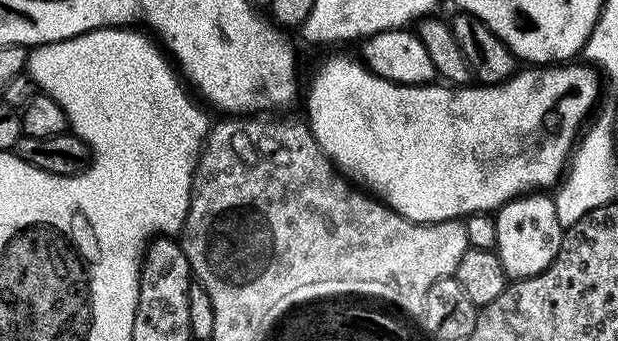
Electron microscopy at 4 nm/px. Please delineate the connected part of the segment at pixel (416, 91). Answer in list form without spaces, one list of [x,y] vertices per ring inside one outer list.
[[[330,56],[318,69],[314,72],[314,77],[310,80],[310,89],[305,89],[304,100],[306,96],[306,116],[308,127],[312,135],[316,138],[316,142],[324,150],[324,154],[329,160],[333,160],[335,168],[342,173],[343,176],[349,178],[351,181],[357,182],[367,193],[373,194],[377,199],[381,200],[383,204],[399,212],[404,218],[408,218],[414,224],[435,224],[441,220],[457,220],[459,218],[469,218],[475,214],[490,214],[495,210],[507,204],[510,200],[515,200],[518,196],[525,196],[533,193],[535,190],[550,190],[561,181],[564,175],[564,169],[567,167],[568,161],[576,147],[576,141],[579,139],[580,133],[583,131],[584,125],[587,123],[586,115],[594,108],[594,103],[598,100],[598,76],[593,67],[589,63],[581,62],[563,62],[557,66],[526,66],[515,71],[514,75],[506,80],[503,84],[483,84],[481,86],[447,86],[442,82],[431,82],[429,84],[393,84],[391,80],[386,80],[382,76],[378,76],[375,72],[371,72],[366,67],[361,59],[355,58],[353,60],[350,56]]]

